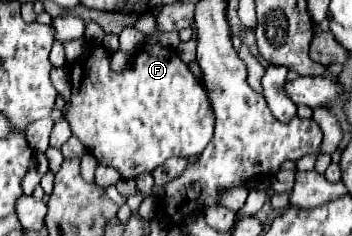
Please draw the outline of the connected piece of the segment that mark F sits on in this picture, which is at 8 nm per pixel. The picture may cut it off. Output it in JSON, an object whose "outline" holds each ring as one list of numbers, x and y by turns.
{"outline":[[145,43,133,53,125,71,111,69,111,51,103,45,87,45,83,55,71,63,71,97,67,121,71,133,103,167,115,167,121,179,135,179,145,171,153,171,169,157,199,155,213,137,213,113,207,95,199,81,189,73,189,67,175,51,163,49,157,43]]}

